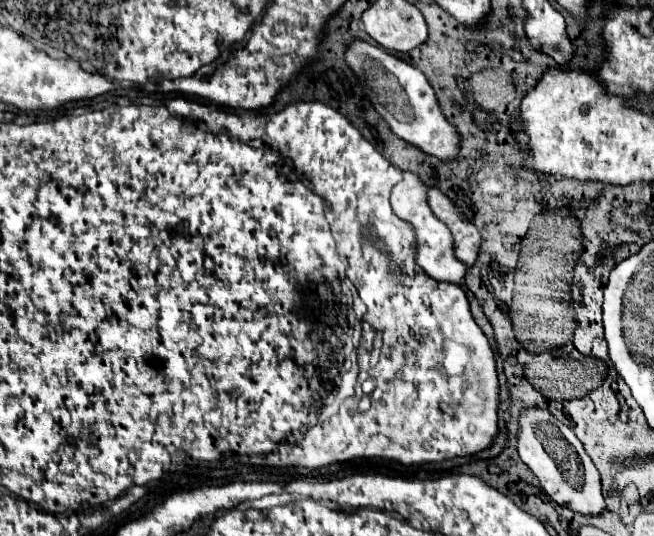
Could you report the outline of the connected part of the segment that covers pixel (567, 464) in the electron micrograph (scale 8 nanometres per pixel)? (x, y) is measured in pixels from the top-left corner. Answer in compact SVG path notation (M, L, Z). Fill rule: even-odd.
M542 409L522 411L518 453L520 459L530 467L530 471L538 477L544 493L558 505L564 505L580 515L602 515L606 511L598 469L586 455L574 431L548 411Z

